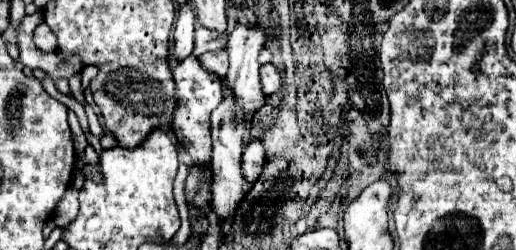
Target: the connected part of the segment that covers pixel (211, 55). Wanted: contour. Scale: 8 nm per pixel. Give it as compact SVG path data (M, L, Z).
M216 50L216 52L206 52L200 56L200 62L204 64L204 68L208 68L208 72L212 72L214 76L224 78L228 72L228 54L226 50Z

